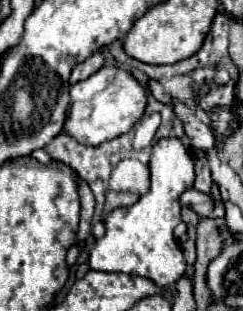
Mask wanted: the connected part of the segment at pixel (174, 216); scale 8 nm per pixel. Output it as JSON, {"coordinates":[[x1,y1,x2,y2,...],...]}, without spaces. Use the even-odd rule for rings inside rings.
{"coordinates":[[164,138,164,140,158,140,154,144,148,168,150,168,150,180,152,180,150,192,140,196,140,200,134,206,116,208,114,212,108,214,108,218,104,220,106,234,92,244,88,264,92,270,136,274,136,276,144,276,144,278,154,280,158,286,170,286,188,270,184,256,182,256,182,252,180,252,180,248,172,236,172,230,180,224,180,194,186,192,188,188,192,188,194,164,192,164,192,156,188,154,188,148,184,148,184,144,180,140]]}

